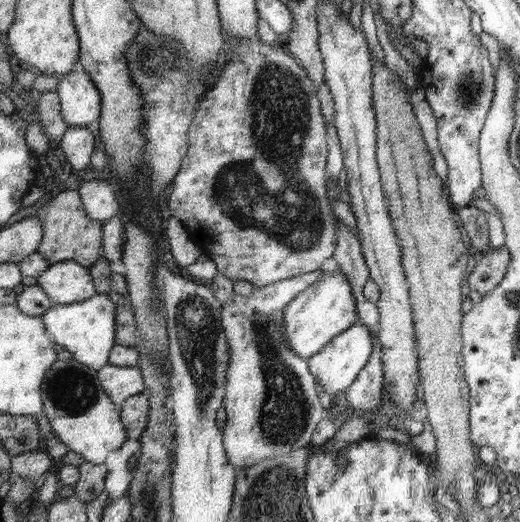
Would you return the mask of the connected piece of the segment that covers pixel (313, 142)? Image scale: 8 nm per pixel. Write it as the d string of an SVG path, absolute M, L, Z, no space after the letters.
M226 37L229 51L226 53L226 64L221 72L219 81L212 89L209 89L205 98L201 99L195 119L188 129L188 153L183 159L183 166L176 173L168 206L173 218L179 219L191 240L201 249L201 252L209 255L215 262L216 270L221 275L233 282L239 280L248 281L254 288L265 286L284 280L293 279L305 273L319 270L326 259L333 257L336 252L339 239L337 238L336 217L333 206L328 199L326 181L327 138L326 123L320 110L320 101L316 94L316 87L312 78L300 62L289 54L283 46L272 48L263 44L259 37L246 37L246 39L234 39Z

